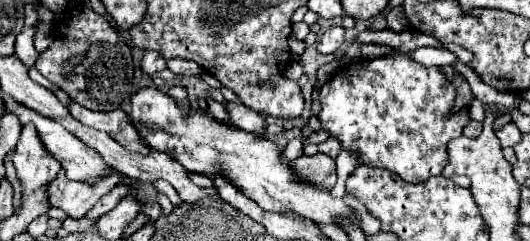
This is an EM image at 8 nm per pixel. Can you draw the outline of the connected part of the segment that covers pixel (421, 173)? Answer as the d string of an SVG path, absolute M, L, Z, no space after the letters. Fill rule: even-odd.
M398 52L386 58L356 60L334 74L320 90L322 110L318 114L318 120L322 128L340 142L342 150L348 150L352 156L356 156L360 164L390 170L398 174L404 182L418 184L424 182L428 176L442 174L444 166L448 164L448 142L452 138L458 138L462 134L462 128L470 120L468 114L448 114L454 98L454 86L444 78L444 74L440 74L438 68L426 68L410 60L408 54Z

